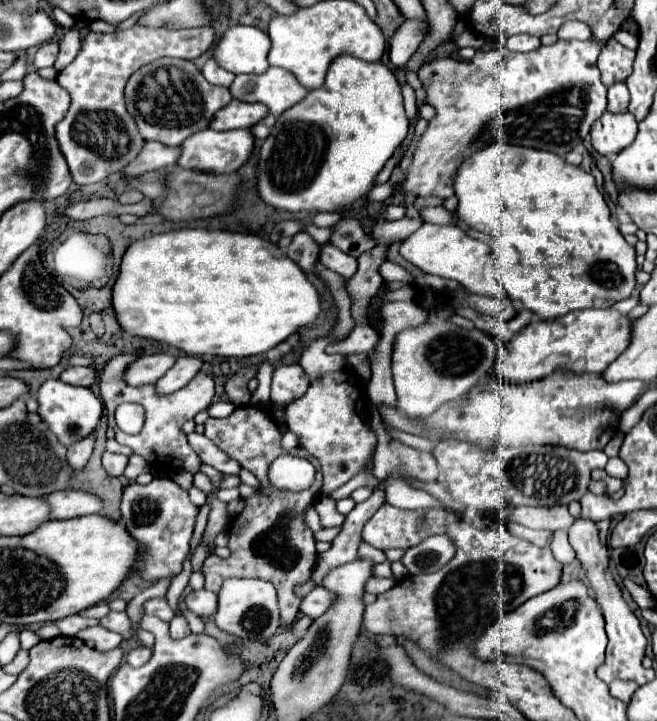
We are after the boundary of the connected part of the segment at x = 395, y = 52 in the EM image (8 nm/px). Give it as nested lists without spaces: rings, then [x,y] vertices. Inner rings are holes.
[[[404,21],[400,29],[396,29],[394,37],[390,39],[390,61],[394,65],[406,65],[406,61],[416,53],[418,45],[424,39],[426,27],[420,21]]]

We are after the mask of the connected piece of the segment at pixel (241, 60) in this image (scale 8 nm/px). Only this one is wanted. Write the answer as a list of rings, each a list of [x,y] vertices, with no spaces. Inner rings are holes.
[[[234,25],[230,27],[222,39],[214,45],[212,57],[222,65],[222,69],[238,75],[238,73],[262,73],[270,65],[266,55],[270,51],[268,33],[258,27]]]

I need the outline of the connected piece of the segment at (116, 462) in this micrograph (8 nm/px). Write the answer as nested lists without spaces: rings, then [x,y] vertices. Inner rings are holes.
[[[104,453],[102,455],[102,463],[104,463],[104,469],[112,475],[112,477],[120,477],[128,465],[128,457],[124,455],[116,455],[116,453]]]

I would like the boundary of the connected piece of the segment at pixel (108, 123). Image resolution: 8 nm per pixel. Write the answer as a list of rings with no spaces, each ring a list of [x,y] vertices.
[[[134,25],[126,31],[114,31],[114,33],[88,33],[82,41],[82,49],[78,57],[58,73],[56,81],[70,93],[72,103],[66,113],[66,117],[56,125],[56,137],[58,145],[62,149],[62,155],[66,157],[70,175],[76,185],[90,185],[104,181],[110,173],[120,171],[126,167],[142,149],[144,139],[140,137],[134,119],[128,115],[124,105],[124,87],[132,73],[136,73],[142,65],[152,63],[160,57],[178,57],[178,59],[196,59],[204,51],[208,51],[214,43],[214,29],[212,27],[196,27],[196,29],[150,29],[142,25]]]

